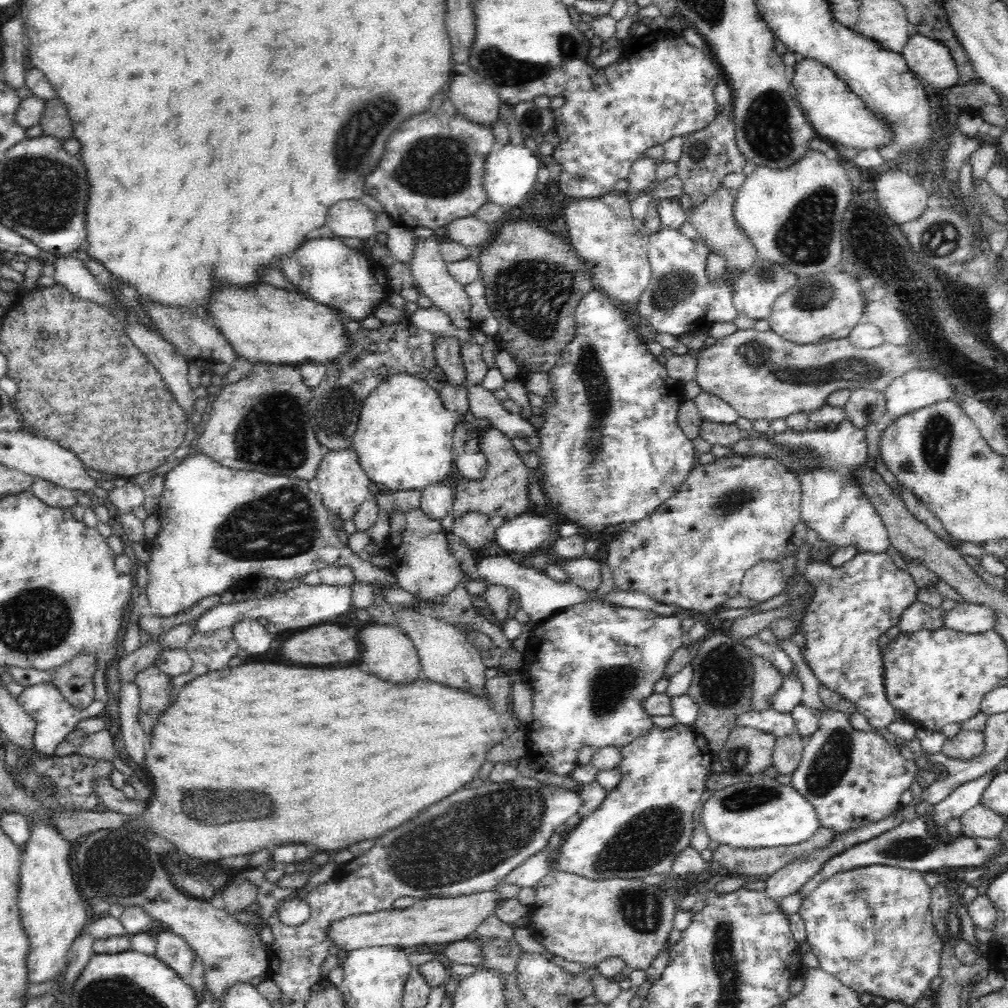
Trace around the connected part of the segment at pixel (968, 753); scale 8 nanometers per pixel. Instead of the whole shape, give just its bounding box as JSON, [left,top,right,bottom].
[942,730,985,760]

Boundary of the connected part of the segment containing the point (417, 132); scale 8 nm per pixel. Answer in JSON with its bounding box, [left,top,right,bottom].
[364,90,495,230]

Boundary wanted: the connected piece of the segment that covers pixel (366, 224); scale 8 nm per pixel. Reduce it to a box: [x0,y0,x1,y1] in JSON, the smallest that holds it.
[327,199,376,242]

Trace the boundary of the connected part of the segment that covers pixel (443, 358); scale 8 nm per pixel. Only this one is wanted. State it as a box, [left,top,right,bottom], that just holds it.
[434,336,466,386]

